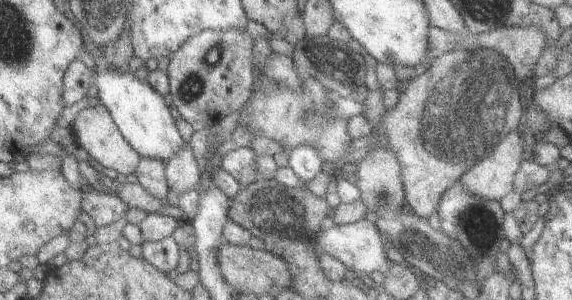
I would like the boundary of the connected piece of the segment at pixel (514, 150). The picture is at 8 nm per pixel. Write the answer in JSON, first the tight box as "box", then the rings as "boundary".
{"box":[458,130,525,202],"boundary":[[[512,130],[507,135],[503,135],[486,156],[479,159],[458,178],[461,187],[465,189],[465,193],[499,202],[502,197],[512,191],[513,175],[519,168],[521,161],[524,161],[522,154],[525,143],[520,130]]]}

